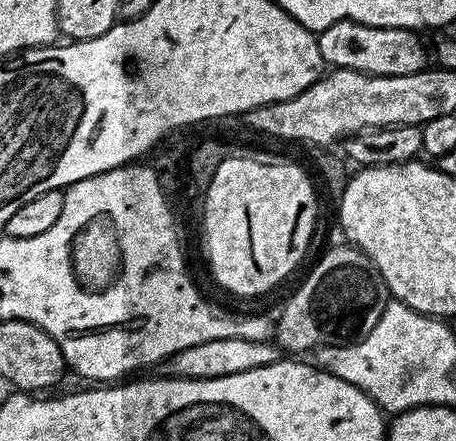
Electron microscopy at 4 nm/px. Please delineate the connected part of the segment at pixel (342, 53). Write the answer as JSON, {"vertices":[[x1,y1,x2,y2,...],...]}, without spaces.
{"vertices":[[354,19,335,21,335,25,327,25,327,29,316,32,319,53,323,61,339,71,358,71,375,77,411,77,411,73,426,70,431,63,431,51,420,39,416,30,407,27,376,27,366,23,357,23]]}

